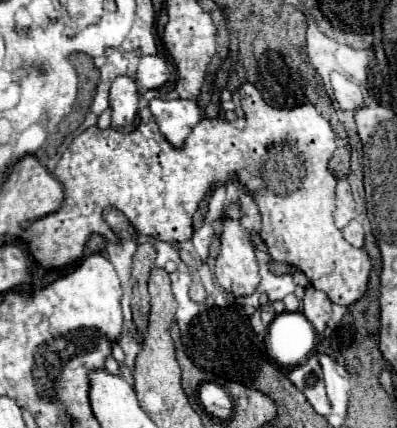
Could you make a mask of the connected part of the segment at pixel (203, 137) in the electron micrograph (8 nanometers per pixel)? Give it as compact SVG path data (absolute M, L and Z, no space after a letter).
M251 83L243 84L239 89L239 95L246 126L249 129L244 128L242 131L219 119L203 119L197 125L197 129L191 131L189 139L185 141L185 147L173 147L161 135L149 111L149 101L157 97L157 91L145 91L141 95L139 99L141 123L131 133L119 133L113 127L99 129L97 125L85 129L79 137L71 141L71 145L61 155L61 161L53 171L53 177L57 177L65 189L63 205L59 207L59 211L33 221L27 229L21 229L17 233L27 243L33 259L43 269L63 269L83 257L85 243L93 233L109 237L109 241L113 243L119 243L117 235L109 229L109 225L101 217L105 207L115 207L121 213L125 213L139 235L155 237L167 243L189 241L193 237L191 217L197 211L197 205L203 201L205 193L209 191L209 185L211 183L219 185L225 179L231 179L233 173L237 173L239 181L247 185L257 199L263 217L261 239L265 241L269 255L275 261L289 263L301 269L311 279L313 287L325 291L329 299L337 305L351 305L357 299L361 299L367 291L369 273L373 265L367 251L347 243L341 231L333 223L337 179L327 169L327 163L335 151L335 133L331 125L317 113L313 105L299 105L291 109L271 107L269 103L265 103L259 89Z

